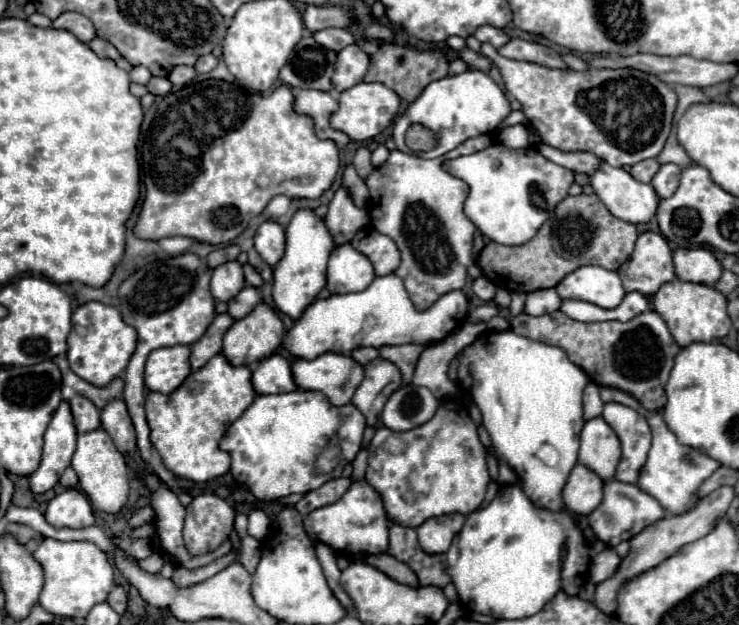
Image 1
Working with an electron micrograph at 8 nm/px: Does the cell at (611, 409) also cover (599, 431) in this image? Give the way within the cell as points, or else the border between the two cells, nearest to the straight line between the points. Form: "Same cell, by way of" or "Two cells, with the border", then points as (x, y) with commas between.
Two cells, with the border (601, 416), (611, 426), (611, 429), (615, 431), (617, 437), (619, 437), (621, 442), (622, 457), (621, 462), (618, 464), (614, 480)

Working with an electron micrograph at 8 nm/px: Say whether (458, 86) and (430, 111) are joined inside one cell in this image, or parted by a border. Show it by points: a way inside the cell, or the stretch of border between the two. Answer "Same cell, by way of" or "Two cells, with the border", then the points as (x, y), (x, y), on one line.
Same cell, by way of (445, 104)

